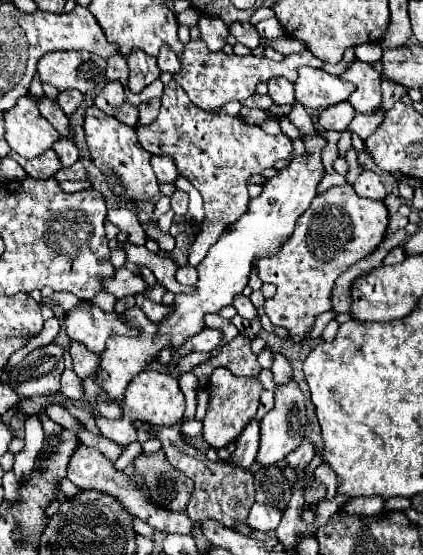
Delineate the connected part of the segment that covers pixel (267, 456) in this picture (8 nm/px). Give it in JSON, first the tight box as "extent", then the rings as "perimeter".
{"extent":[256,380,306,468],"perimeter":[[[292,380],[284,386],[276,388],[276,404],[274,408],[260,420],[260,450],[256,456],[256,462],[264,468],[282,464],[290,452],[294,452],[306,432],[306,406],[304,406],[304,394],[298,388],[298,384]]]}

